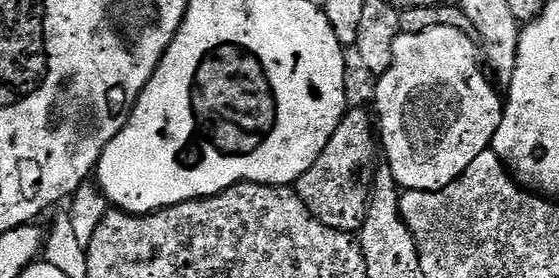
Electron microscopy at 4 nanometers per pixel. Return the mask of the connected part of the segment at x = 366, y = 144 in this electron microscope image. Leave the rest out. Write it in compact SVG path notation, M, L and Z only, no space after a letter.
M347 110L340 125L336 125L336 133L332 133L328 145L324 145L324 153L316 157L314 164L298 178L296 184L298 196L302 198L309 211L324 225L337 231L361 232L368 213L370 192L374 186L374 172L380 163L380 147L376 142L376 127L372 122L371 112L367 111Z

